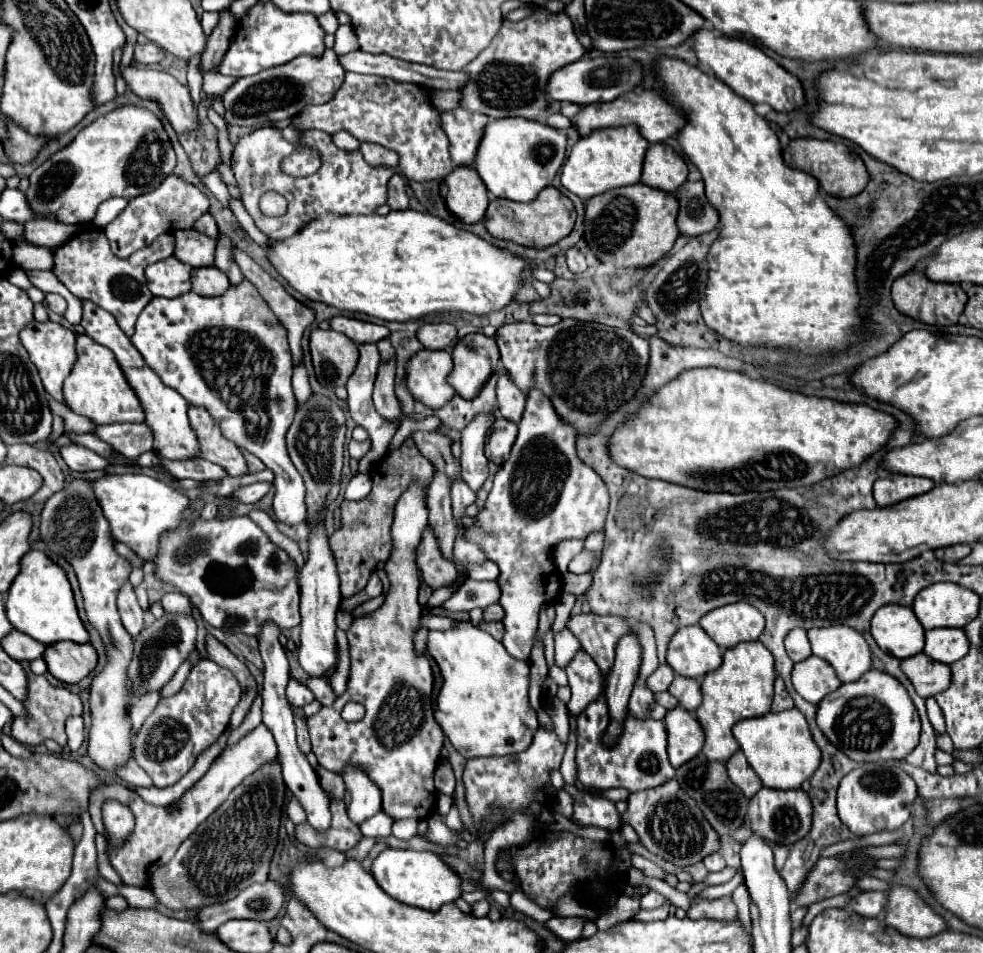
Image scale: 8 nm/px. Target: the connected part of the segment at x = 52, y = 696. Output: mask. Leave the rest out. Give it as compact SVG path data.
M28 675L28 699L24 701L24 707L30 713L30 719L14 719L12 723L12 737L24 745L40 745L46 739L54 739L60 747L66 747L66 733L64 733L64 721L68 717L82 715L82 701L76 693L64 689L64 687L54 687L46 681L42 675Z

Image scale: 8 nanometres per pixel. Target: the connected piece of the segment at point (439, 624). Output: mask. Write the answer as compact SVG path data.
M424 615L420 621L420 627L430 627L430 629L440 629L440 631L448 631L454 629L460 621L452 619L452 617L444 617L444 615Z

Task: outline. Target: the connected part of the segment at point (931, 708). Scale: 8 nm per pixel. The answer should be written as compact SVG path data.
M926 699L926 707L928 707L928 717L930 717L930 723L932 727L936 729L936 733L944 733L944 717L942 717L942 711L936 703L936 699Z

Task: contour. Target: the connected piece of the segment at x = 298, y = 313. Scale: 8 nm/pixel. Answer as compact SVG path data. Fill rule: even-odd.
M236 249L234 257L236 257L236 263L240 265L244 277L250 279L258 287L258 291L266 299L268 307L276 313L276 317L280 319L280 323L286 327L286 331L288 331L288 343L290 343L290 351L292 351L292 359L294 359L294 365L296 365L302 359L300 339L302 339L304 329L314 323L314 311L310 307L306 307L304 303L300 303L298 299L294 299L282 287L280 281L272 279L244 251Z

